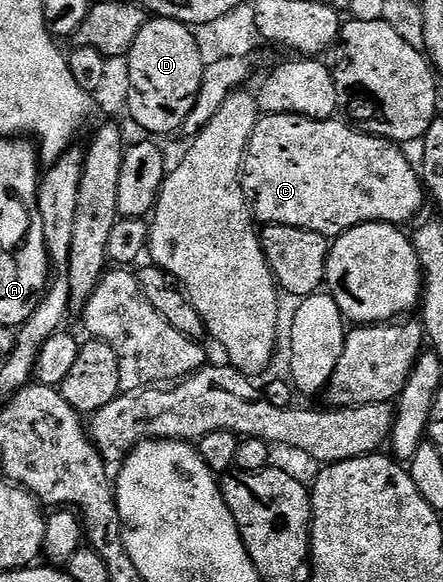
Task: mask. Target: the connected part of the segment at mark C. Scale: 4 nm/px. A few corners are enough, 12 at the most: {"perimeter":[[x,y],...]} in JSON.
{"perimeter":[[260,117],[243,193],[260,223],[334,240],[406,227],[425,187],[396,143]]}

